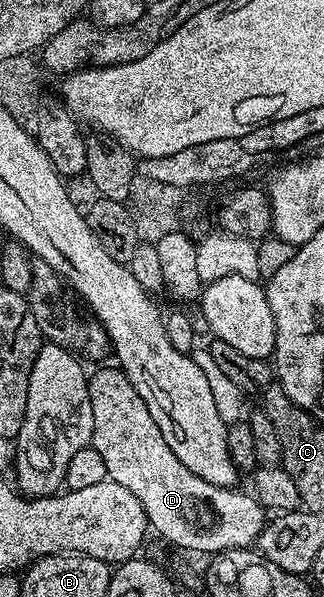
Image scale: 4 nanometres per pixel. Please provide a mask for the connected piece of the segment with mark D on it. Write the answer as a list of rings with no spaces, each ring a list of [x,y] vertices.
[[[111,365],[93,373],[88,379],[89,399],[93,409],[93,437],[91,446],[97,449],[104,458],[107,478],[123,485],[124,489],[131,490],[136,499],[140,501],[145,510],[147,524],[154,528],[168,541],[182,551],[198,549],[210,552],[213,555],[219,551],[232,548],[249,548],[257,542],[260,532],[268,522],[268,515],[264,507],[249,492],[238,491],[236,487],[212,485],[204,481],[196,473],[185,468],[179,458],[169,448],[160,431],[159,425],[148,413],[143,399],[136,393],[135,387],[127,379],[121,368]]]

